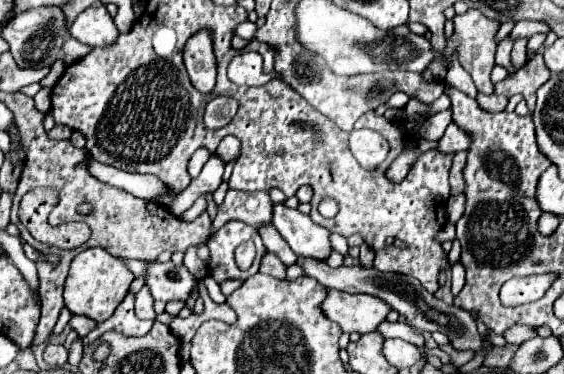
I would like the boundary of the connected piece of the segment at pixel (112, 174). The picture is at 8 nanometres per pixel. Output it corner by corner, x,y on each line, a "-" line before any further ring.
89,158
89,172
99,180
99,182
109,182
111,186
117,186
133,196
151,200
153,196
157,196
159,192
163,194
163,184
159,178
155,176
147,176
147,174
129,174
111,166
103,166
97,160

